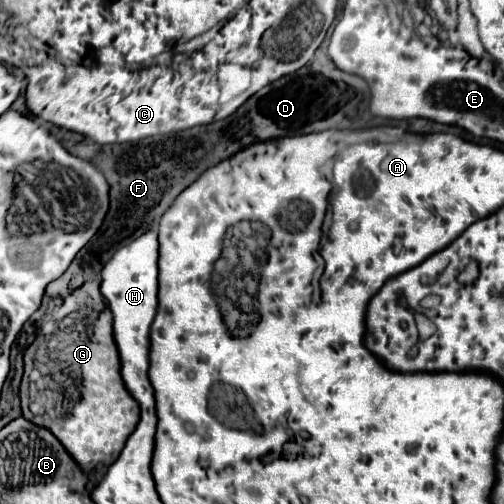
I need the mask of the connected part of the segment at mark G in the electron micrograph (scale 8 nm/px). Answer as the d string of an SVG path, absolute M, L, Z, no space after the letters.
M88 281L82 287L74 289L64 299L64 303L54 309L52 317L40 327L36 341L24 353L20 399L22 415L32 423L50 429L68 449L74 461L78 461L88 473L98 465L112 465L118 459L128 435L134 431L140 419L140 407L138 401L128 393L120 375L120 355L112 331L112 313L100 293L100 281Z

